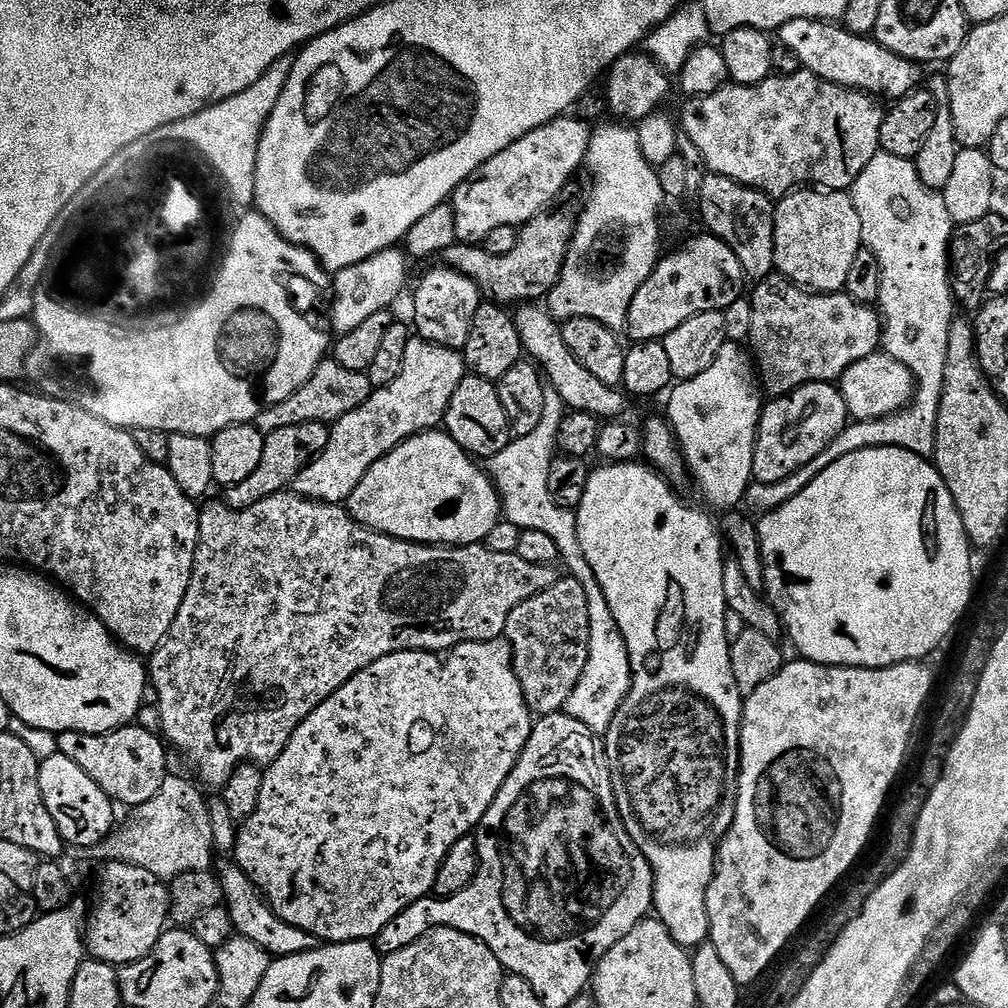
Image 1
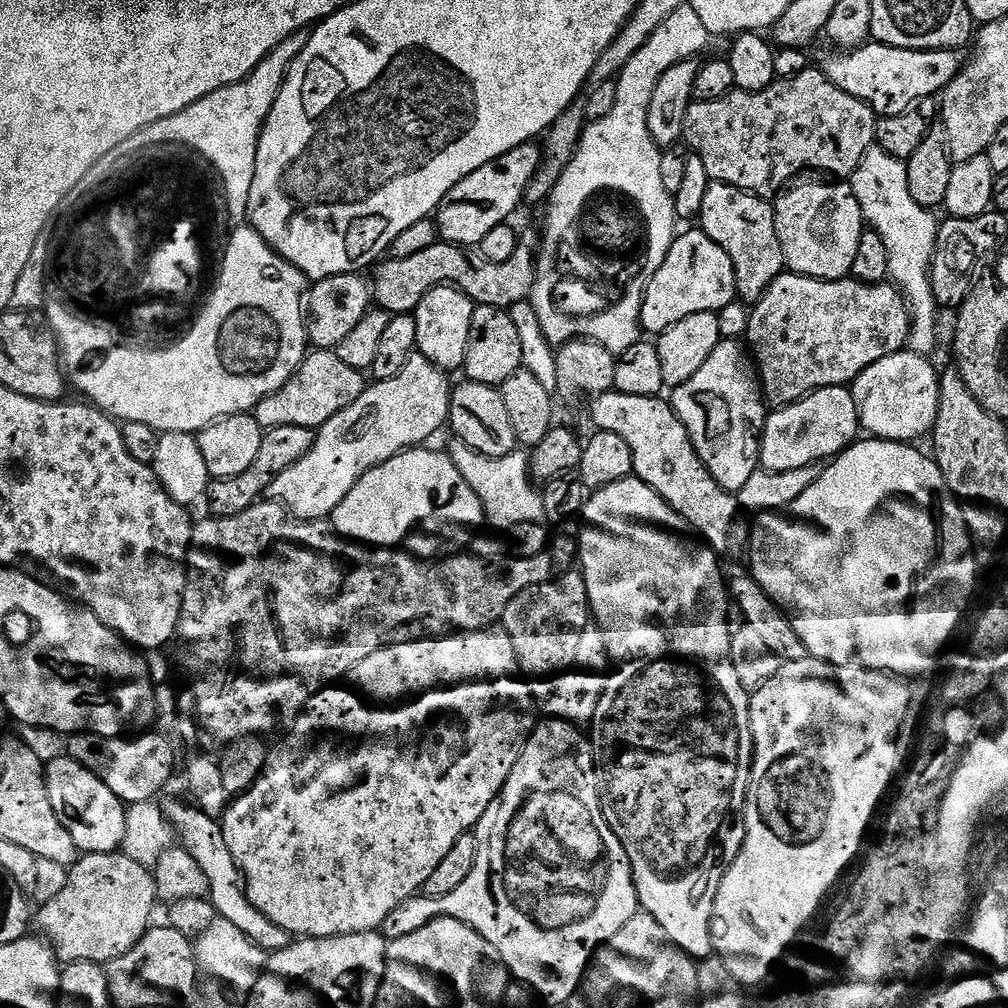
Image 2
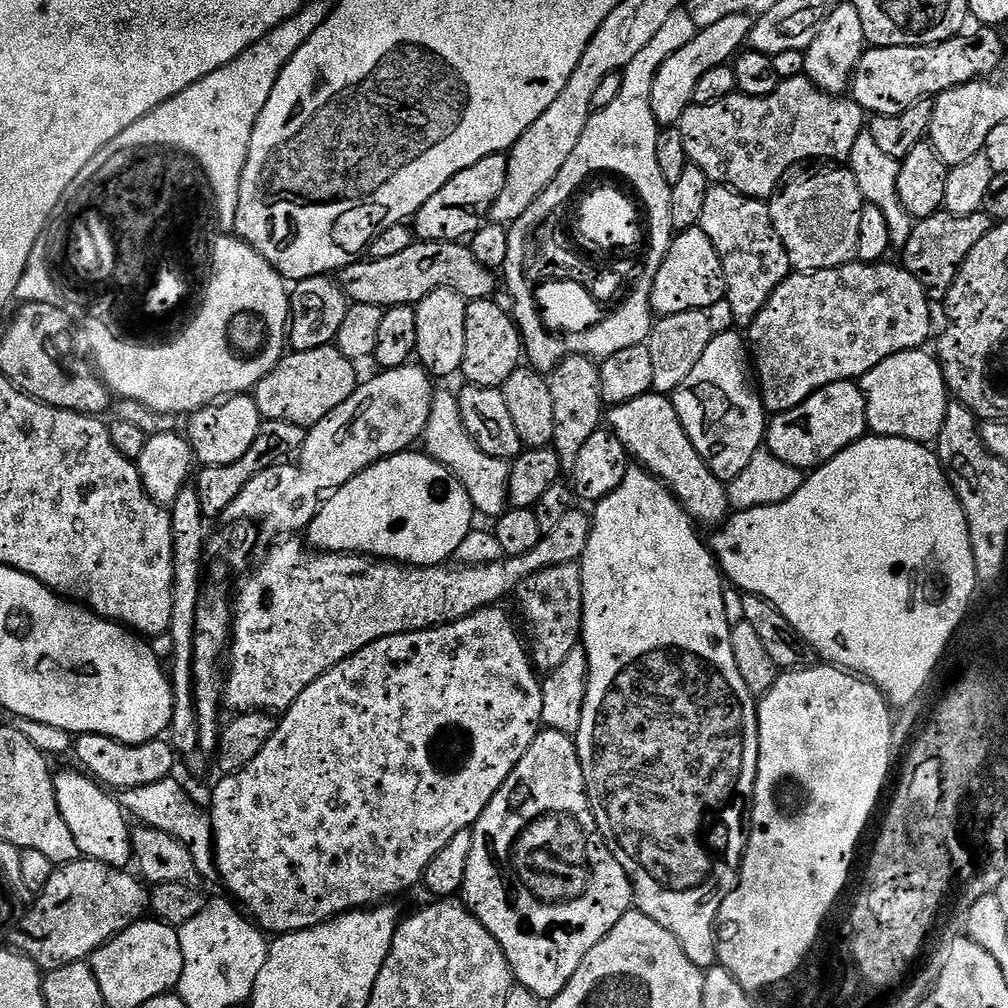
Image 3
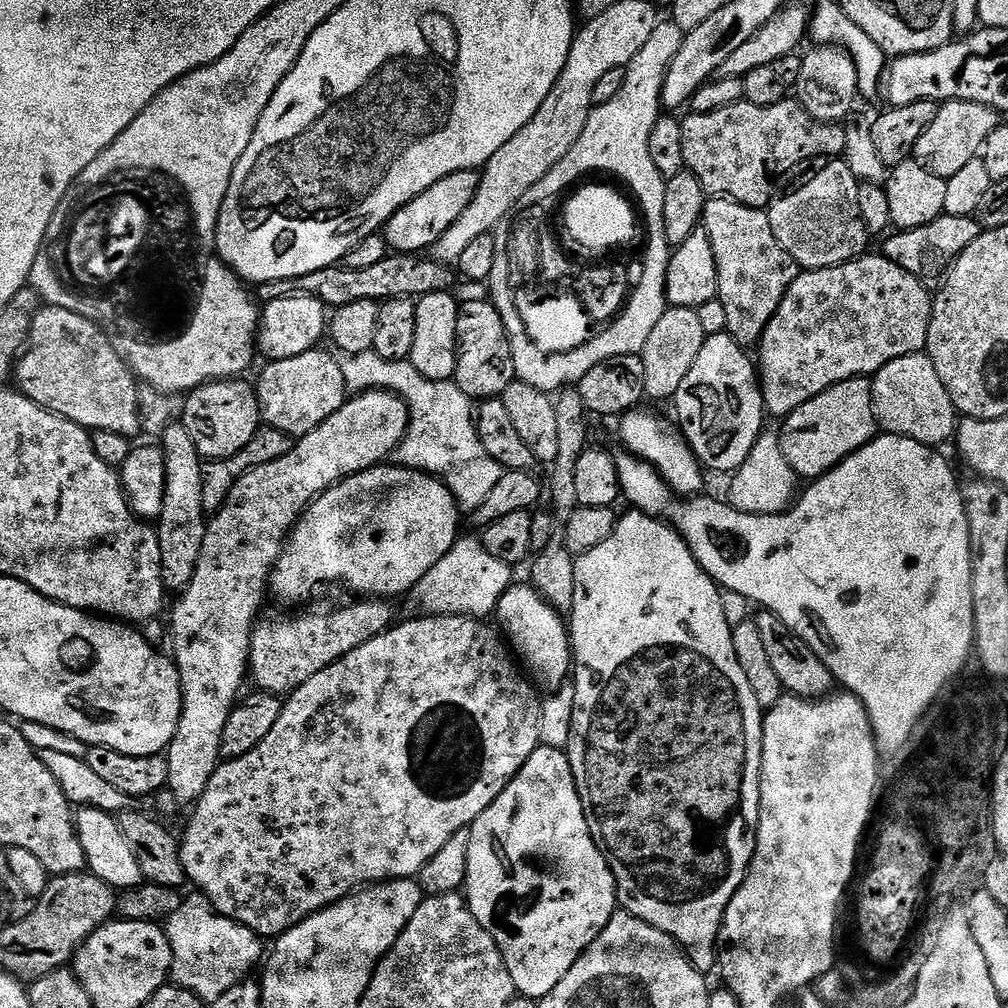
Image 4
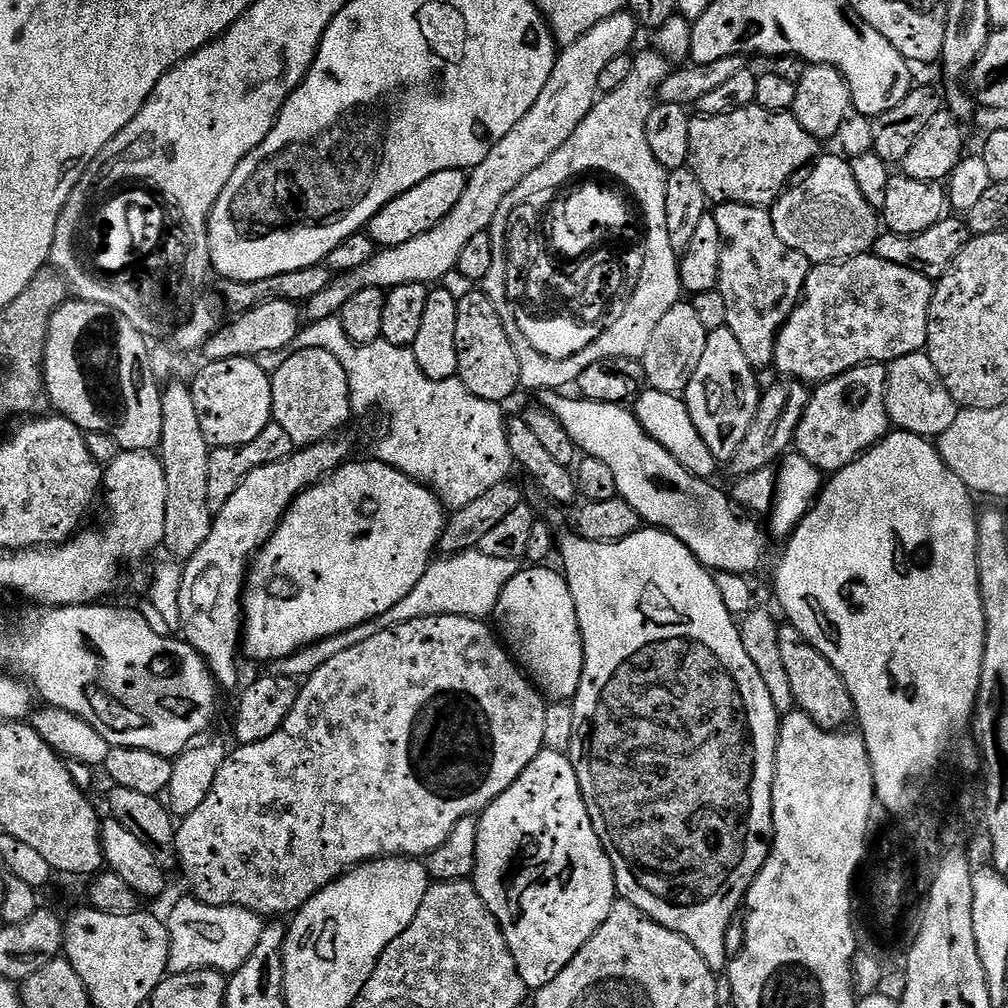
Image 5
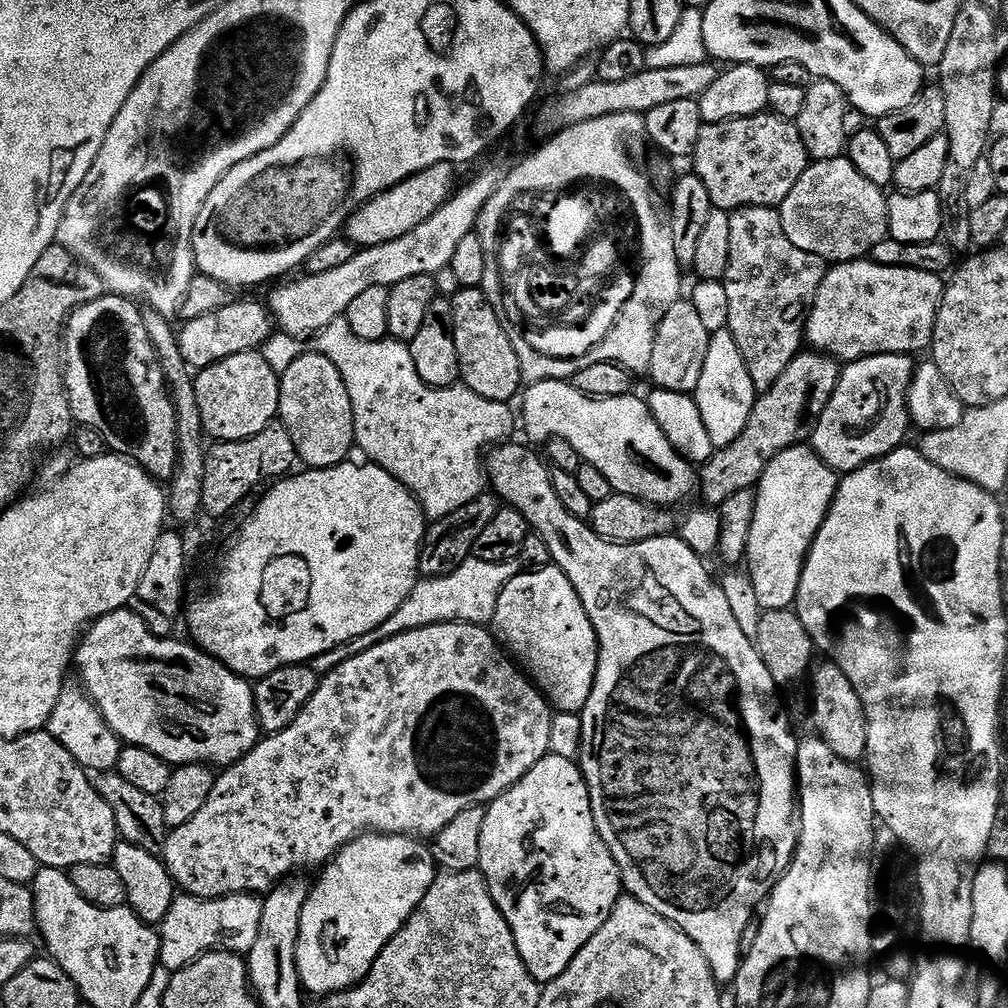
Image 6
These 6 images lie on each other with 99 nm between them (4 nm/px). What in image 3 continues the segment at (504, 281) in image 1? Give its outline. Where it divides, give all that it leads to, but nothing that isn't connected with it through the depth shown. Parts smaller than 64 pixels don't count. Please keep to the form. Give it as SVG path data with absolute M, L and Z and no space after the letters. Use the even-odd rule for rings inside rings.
M420 240L406 246L406 250L401 250L399 254L394 254L390 258L357 260L356 263L340 269L338 283L352 304L369 304L387 310L407 304L418 305L422 302L422 298L426 298L439 288L454 290L458 294L462 294L462 298L467 301L486 300L492 298L498 291L496 276L497 273L493 269L482 266L482 262L478 262L478 258L474 258L471 247L467 243L454 240Z

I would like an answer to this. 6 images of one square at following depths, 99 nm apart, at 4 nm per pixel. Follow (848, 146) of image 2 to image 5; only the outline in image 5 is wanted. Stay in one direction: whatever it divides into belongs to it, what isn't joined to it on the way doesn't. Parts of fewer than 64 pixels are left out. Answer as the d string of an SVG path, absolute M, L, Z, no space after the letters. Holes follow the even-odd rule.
M751 107L734 110L721 116L697 115L690 119L690 154L687 167L702 182L702 190L713 205L755 204L771 206L789 187L792 175L799 168L807 169L817 159L818 141L798 122L791 112L771 112L765 108Z

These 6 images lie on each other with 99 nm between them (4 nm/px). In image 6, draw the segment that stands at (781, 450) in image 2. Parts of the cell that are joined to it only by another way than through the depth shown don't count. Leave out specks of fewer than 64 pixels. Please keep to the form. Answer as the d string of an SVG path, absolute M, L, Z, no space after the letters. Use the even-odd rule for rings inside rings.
M882 352L879 354L864 354L859 358L845 363L838 379L831 389L832 397L812 432L810 446L820 455L823 464L828 465L837 474L847 474L869 460L876 460L879 456L905 443L904 434L910 428L908 415L908 386L912 380L914 366L911 357L906 354Z

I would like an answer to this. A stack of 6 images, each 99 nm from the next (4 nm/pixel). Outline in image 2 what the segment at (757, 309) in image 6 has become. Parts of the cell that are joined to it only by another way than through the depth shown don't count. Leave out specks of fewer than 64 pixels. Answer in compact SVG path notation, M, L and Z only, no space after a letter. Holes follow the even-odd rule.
M709 183L706 199L698 217L699 227L734 262L736 294L741 301L755 302L764 297L764 291L785 271L782 242L778 242L776 210L765 197L754 196L729 184Z

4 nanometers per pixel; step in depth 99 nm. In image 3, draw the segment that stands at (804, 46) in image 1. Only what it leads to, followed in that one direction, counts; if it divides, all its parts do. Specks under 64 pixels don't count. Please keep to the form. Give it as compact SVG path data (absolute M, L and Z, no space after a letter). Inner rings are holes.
M980 26L977 29L977 32L969 31L941 44L927 44L921 48L869 47L852 75L851 99L865 113L893 116L902 114L902 110L920 100L935 98L946 90L992 74L988 72L999 66L1004 56L1004 44L995 27Z

